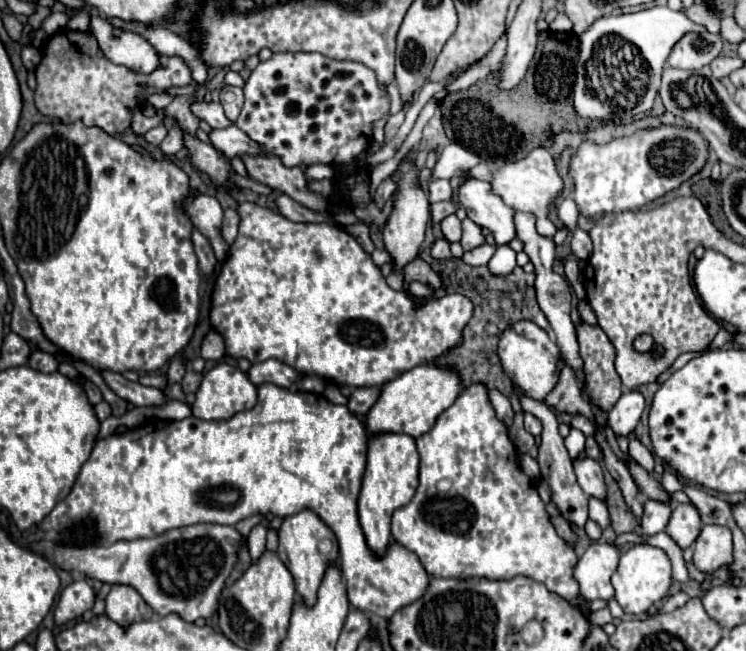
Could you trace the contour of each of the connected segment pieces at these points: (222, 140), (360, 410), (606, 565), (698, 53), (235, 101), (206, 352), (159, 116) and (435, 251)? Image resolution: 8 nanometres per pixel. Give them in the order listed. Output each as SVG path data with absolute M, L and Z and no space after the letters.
M230 125L226 129L214 129L210 133L210 139L212 139L214 147L220 149L228 159L236 157L236 155L268 155L260 143L252 141L236 125Z
M362 387L362 389L354 389L350 401L348 401L348 409L354 415L366 415L370 411L370 407L376 403L380 395L380 387Z
M592 543L586 553L580 557L576 569L574 569L574 579L580 585L580 593L588 599L612 599L614 597L614 587L610 583L612 573L618 567L622 551L616 545L608 543Z
M686 33L672 49L668 57L670 67L678 69L700 69L708 65L712 59L716 59L722 51L722 39L720 35L712 33Z
M226 85L226 87L220 91L220 103L224 105L226 117L228 117L230 121L236 121L240 109L242 109L242 103L244 103L242 89L240 89L240 87L232 87L232 85Z
M210 331L202 341L202 357L204 359L222 359L224 357L224 339L218 331Z
M158 109L154 117L146 117L142 111L134 111L134 123L132 129L136 135L144 135L148 129L154 129L164 123L164 109Z
M440 239L440 241L436 241L436 243L432 245L432 257L434 257L434 259L442 261L442 259L448 259L450 255L452 255L452 253L450 253L450 245L448 245L448 241Z

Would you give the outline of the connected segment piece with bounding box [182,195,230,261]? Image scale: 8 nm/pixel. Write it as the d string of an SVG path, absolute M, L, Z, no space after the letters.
M188 195L188 199L184 201L182 207L190 215L194 227L198 227L202 231L202 235L206 235L206 239L210 241L216 257L222 261L230 247L220 233L224 211L222 211L218 199L210 197L210 195L198 195L198 197Z

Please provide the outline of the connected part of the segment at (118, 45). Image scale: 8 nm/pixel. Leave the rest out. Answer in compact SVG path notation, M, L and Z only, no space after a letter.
M92 13L90 31L96 35L100 49L112 63L126 65L142 73L158 67L158 53L142 35L118 29L96 13Z

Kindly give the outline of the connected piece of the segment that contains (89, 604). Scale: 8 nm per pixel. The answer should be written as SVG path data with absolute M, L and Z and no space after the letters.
M86 579L70 583L54 609L54 621L56 625L66 625L78 617L82 617L84 611L94 607L94 589L86 583Z

